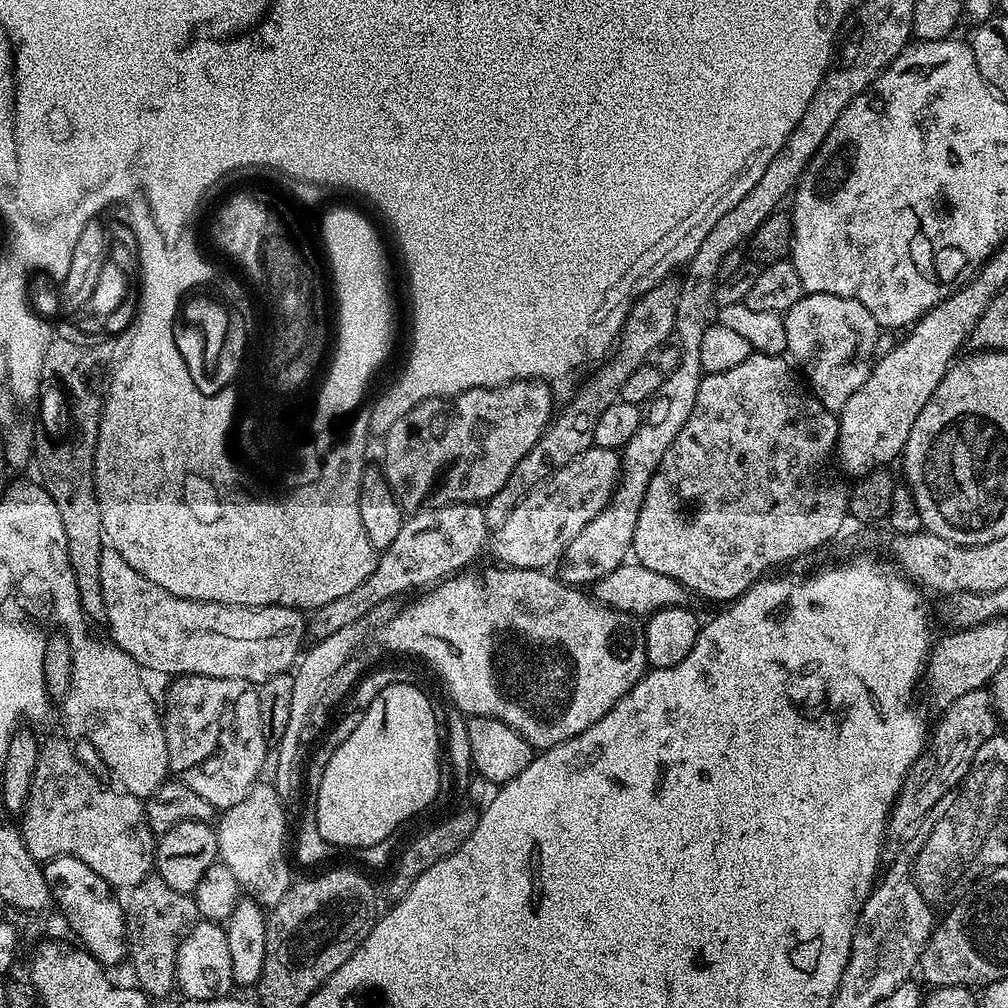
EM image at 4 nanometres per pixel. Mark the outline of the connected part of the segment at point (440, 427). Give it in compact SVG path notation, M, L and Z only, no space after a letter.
M511 380L508 384L499 384L496 388L466 390L454 397L451 401L452 408L444 408L445 401L437 398L418 402L418 406L414 406L406 414L402 414L402 418L398 418L394 422L394 426L390 426L390 430L382 437L382 444L384 444L382 475L385 482L391 486L393 494L396 495L397 504L404 509L405 513L413 514L421 509L444 507L447 504L472 503L479 505L481 502L489 500L494 494L498 494L498 490L502 490L506 478L510 478L510 470L514 470L514 466L518 466L518 462L522 462L522 458L526 458L526 454L530 454L530 450L536 445L543 432L547 430L554 416L552 392L548 388L551 387L542 380Z

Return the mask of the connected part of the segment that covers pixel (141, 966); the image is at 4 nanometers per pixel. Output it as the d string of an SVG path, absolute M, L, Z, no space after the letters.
M158 875L148 876L127 893L124 931L126 956L136 971L135 983L149 997L168 996L176 988L176 959L184 935L197 923L196 901L187 892L170 890Z

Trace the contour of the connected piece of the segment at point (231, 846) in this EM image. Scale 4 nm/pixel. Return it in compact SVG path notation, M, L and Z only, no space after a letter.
M258 782L242 802L219 815L221 818L215 827L219 861L230 867L240 886L264 908L276 907L294 880L284 856L286 812L282 803L283 799L271 783Z

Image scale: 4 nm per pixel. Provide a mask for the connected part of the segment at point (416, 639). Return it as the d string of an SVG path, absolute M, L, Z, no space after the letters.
M492 567L496 568L488 568L485 572L461 571L449 579L441 580L439 584L421 591L419 595L412 598L417 598L417 600L410 601L405 608L401 607L396 615L379 629L379 632L381 631L380 640L392 652L405 652L408 656L417 656L418 659L425 660L444 679L444 684L448 687L453 702L464 711L465 717L498 718L498 722L506 722L506 726L510 726L510 730L514 730L519 736L526 738L526 742L531 744L533 749L553 748L576 737L582 730L594 726L594 722L598 722L598 718L606 715L644 677L644 673L649 671L644 624L635 615L617 612L615 609L601 604L599 600L593 599L587 591L565 584L551 571L538 568Z

